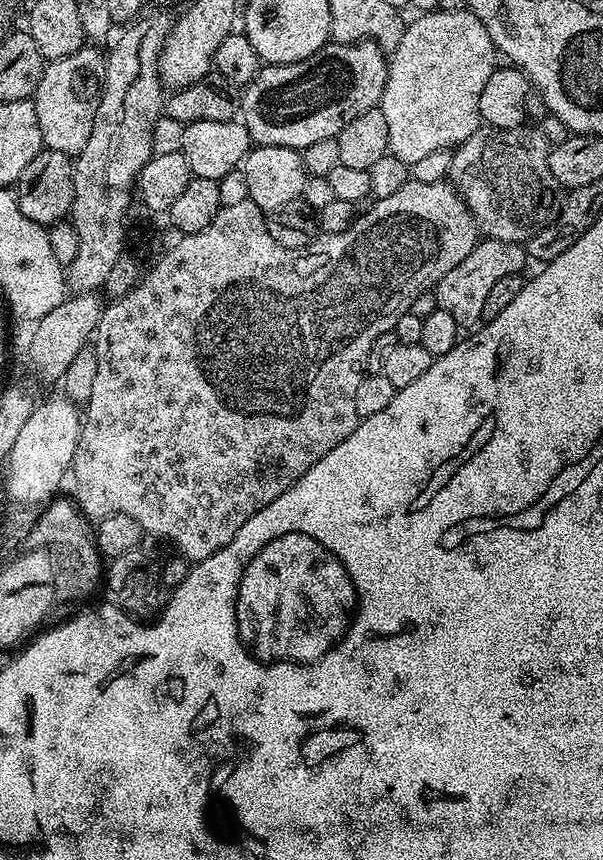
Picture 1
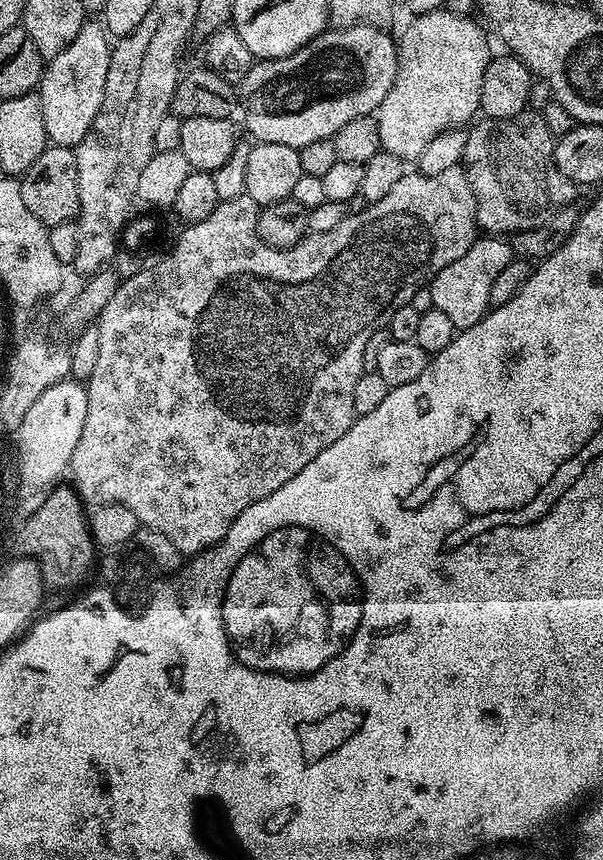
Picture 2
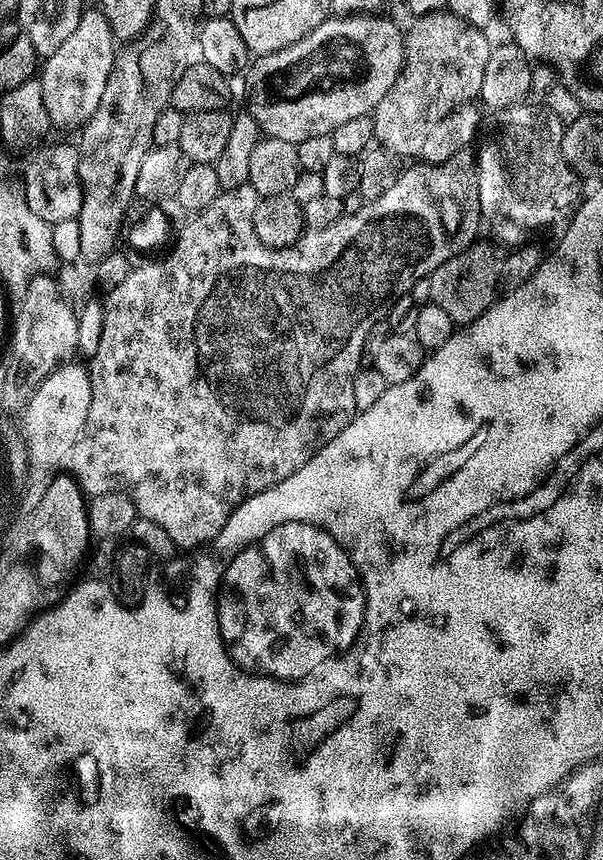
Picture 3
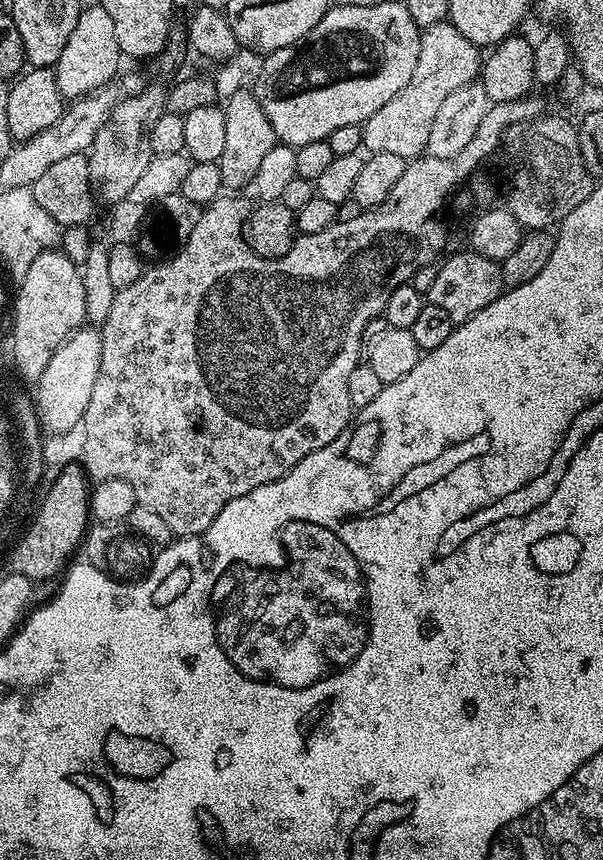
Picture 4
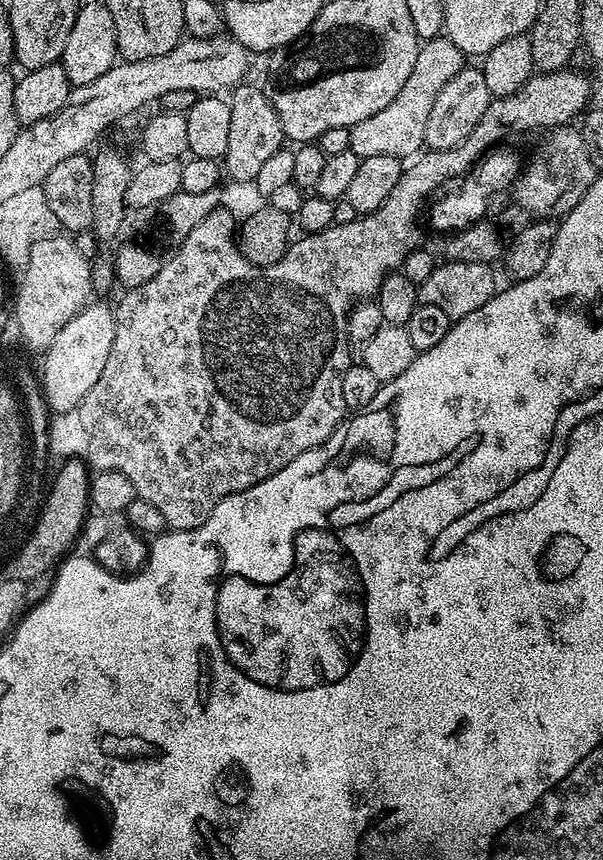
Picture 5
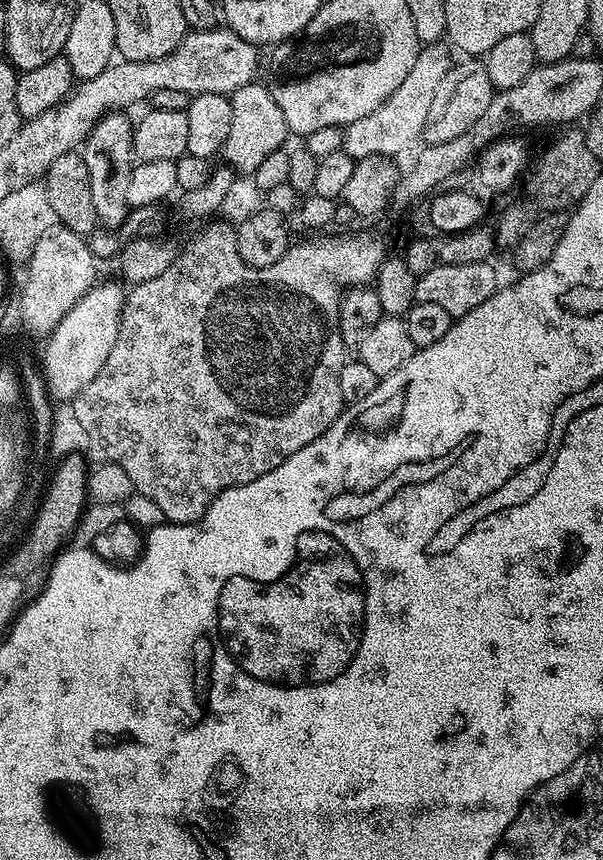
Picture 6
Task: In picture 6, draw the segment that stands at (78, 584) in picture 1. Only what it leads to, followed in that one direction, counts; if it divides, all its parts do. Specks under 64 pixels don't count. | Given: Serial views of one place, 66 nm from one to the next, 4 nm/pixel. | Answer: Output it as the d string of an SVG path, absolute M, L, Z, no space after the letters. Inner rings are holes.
M72 452L69 456L59 457L56 469L48 480L48 489L44 492L44 501L40 504L31 525L36 527L36 536L32 537L32 544L12 560L12 572L28 572L28 568L36 568L40 560L47 556L53 559L69 543L70 537L75 533L76 526L83 516L88 498L88 474L90 464L79 452Z

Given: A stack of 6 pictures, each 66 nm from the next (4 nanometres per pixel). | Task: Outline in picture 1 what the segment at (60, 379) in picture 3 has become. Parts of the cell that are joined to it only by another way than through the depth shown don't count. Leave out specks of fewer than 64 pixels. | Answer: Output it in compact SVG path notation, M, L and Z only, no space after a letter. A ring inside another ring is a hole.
M57 394L45 404L37 403L33 407L26 426L18 430L18 439L14 441L14 450L6 457L8 476L2 483L10 486L13 498L21 505L48 502L57 495L60 483L69 475L74 450L78 446L82 412L72 400Z

